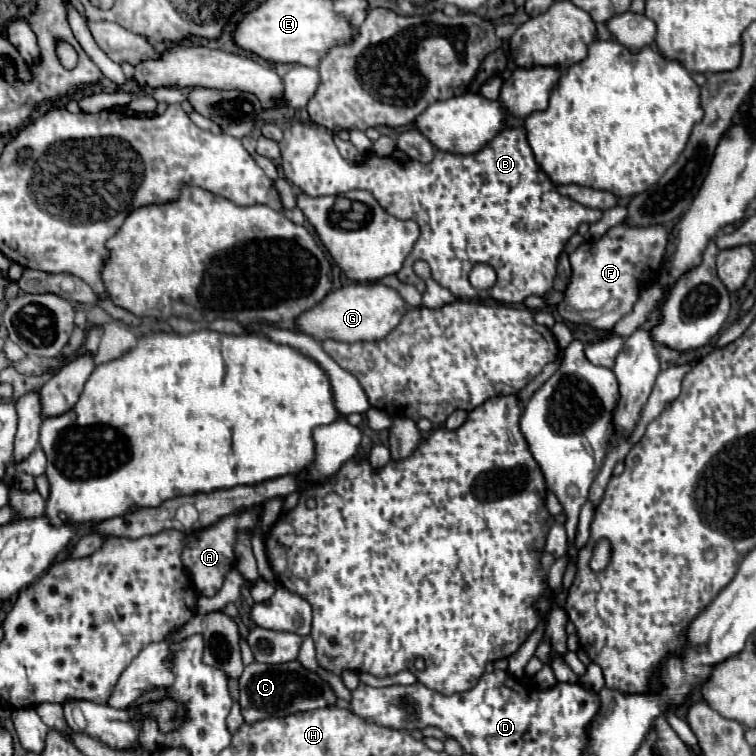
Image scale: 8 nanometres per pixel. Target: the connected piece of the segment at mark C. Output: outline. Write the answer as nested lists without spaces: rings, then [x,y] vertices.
[[[289,661],[283,665],[263,665],[263,663],[247,665],[239,679],[239,693],[241,693],[239,699],[241,713],[245,723],[249,725],[263,719],[313,711],[337,703],[337,695],[333,687],[319,673],[305,669],[299,661]]]

